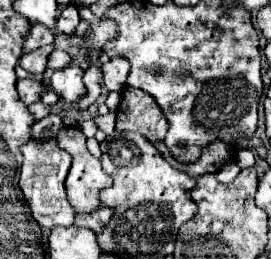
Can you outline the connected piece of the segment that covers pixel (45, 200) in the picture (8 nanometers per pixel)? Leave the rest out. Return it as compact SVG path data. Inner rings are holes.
M49 115L41 121L35 121L33 125L33 139L21 149L23 151L23 165L21 165L21 179L19 187L31 207L33 217L37 223L45 229L53 227L69 227L73 225L75 213L65 197L65 177L71 167L71 155L59 149L57 145L57 133L63 127L63 119L59 115Z

